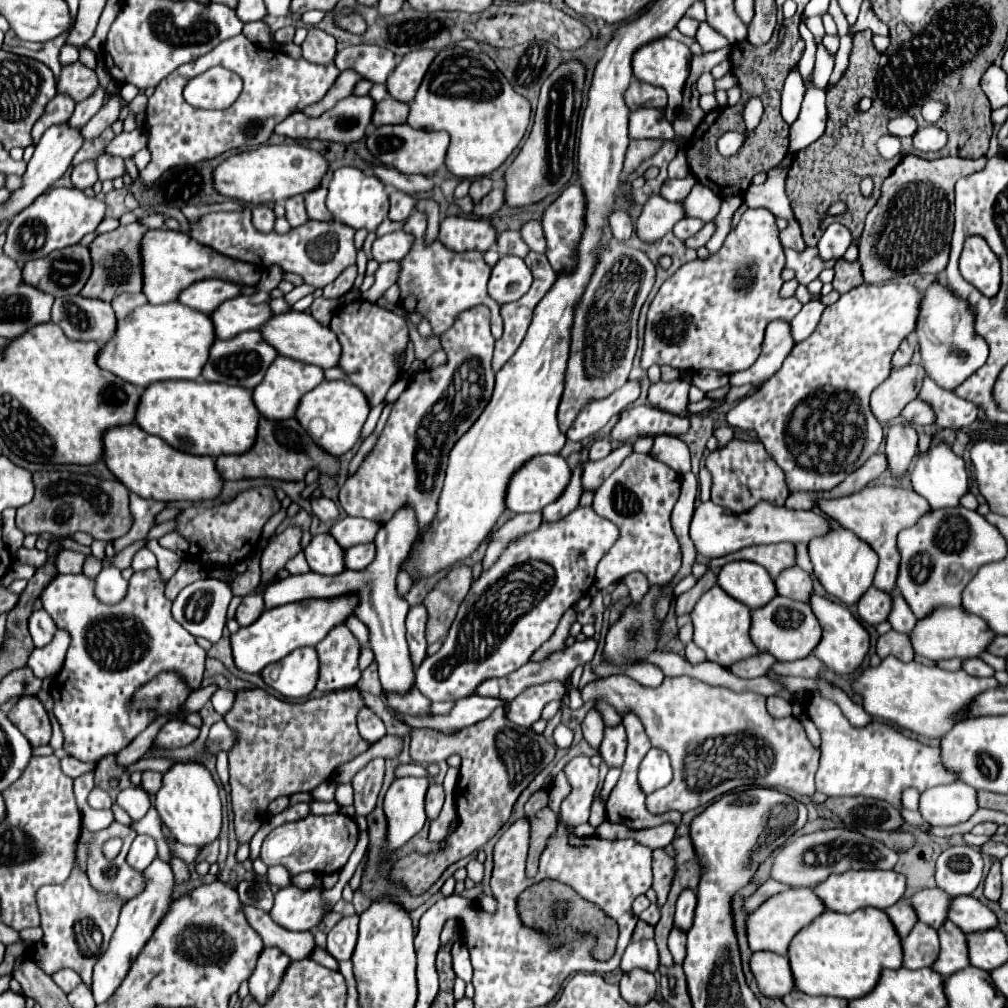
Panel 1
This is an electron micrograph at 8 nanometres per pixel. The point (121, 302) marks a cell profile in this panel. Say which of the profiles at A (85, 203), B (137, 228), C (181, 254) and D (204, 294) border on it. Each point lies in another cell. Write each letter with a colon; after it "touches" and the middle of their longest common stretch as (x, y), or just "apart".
A: apart
B: touches (125, 292)
C: touches (146, 297)
D: apart

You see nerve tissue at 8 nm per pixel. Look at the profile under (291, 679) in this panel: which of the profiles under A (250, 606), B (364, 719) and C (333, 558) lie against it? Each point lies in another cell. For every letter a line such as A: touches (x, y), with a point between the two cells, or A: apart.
A: apart
B: apart
C: apart

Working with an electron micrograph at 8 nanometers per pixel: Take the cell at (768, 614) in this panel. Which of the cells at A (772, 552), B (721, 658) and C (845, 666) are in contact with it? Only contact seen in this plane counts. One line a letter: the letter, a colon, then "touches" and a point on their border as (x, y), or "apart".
A: apart
B: touches (750, 636)
C: touches (819, 624)

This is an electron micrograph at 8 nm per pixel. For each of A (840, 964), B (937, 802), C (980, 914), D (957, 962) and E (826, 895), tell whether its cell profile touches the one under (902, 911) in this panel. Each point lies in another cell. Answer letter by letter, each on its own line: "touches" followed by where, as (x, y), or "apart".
A: touches (893, 925)
B: apart
C: apart
D: apart
E: touches (895, 902)

